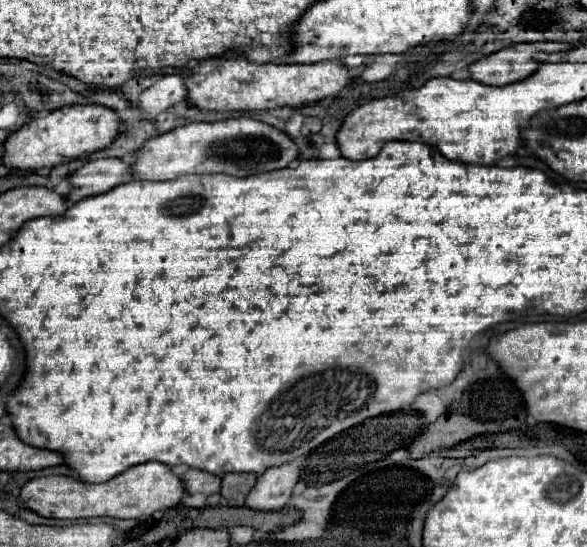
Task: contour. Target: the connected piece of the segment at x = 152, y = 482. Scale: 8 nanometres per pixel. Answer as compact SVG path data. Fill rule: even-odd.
M142 463L126 469L106 483L90 485L72 477L36 477L28 481L20 495L18 505L26 507L42 517L54 519L82 519L82 517L114 517L114 519L138 519L174 507L184 495L182 481L164 463Z

